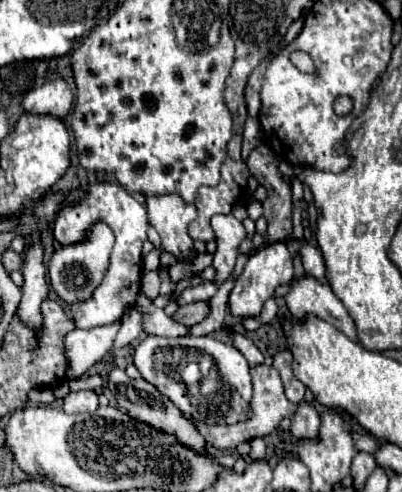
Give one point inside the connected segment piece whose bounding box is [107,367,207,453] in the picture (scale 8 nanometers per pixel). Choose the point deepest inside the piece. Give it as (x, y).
(140, 399)

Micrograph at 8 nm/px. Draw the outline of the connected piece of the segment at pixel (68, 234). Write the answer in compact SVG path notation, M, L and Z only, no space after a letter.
M93 183L93 185L87 185L85 189L87 189L87 195L77 205L61 211L61 215L53 227L53 237L61 245L77 243L77 241L85 239L85 233L89 231L91 223L95 223L97 219L103 219L115 231L115 247L111 253L111 265L109 265L109 273L105 275L103 283L95 289L91 299L69 305L77 327L89 329L89 327L97 327L97 325L111 325L115 319L123 317L123 313L135 305L135 299L141 291L141 273L143 273L141 247L147 241L149 219L147 219L145 205L139 203L121 185Z

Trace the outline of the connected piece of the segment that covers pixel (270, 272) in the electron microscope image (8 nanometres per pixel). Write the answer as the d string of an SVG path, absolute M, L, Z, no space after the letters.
M277 241L269 247L263 247L259 253L251 255L245 263L241 277L237 279L233 291L229 293L229 311L235 317L257 317L263 309L263 303L275 293L279 285L291 283L293 279L293 259L283 241Z

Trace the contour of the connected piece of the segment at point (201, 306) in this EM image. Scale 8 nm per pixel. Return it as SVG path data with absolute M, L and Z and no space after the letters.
M199 301L199 303L181 305L171 319L177 321L177 323L181 323L181 325L185 325L185 327L191 327L191 325L203 321L207 317L207 313L209 313L209 303Z

